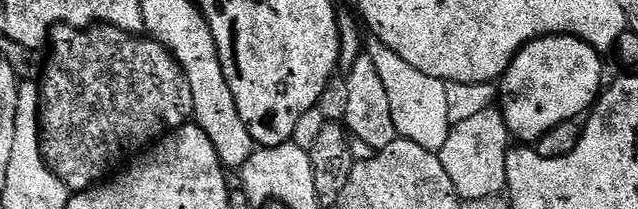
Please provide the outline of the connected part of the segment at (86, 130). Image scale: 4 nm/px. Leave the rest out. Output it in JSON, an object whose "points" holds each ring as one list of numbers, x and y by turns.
{"points":[[99,24,87,28,57,26,50,35,51,50,52,59,50,57,47,59,46,69,42,75,42,85,40,86,42,145,44,147,45,161,55,171,56,175,63,180,69,191,90,190,93,186,103,183,109,176,115,175,133,156,139,155,145,148,151,147,165,136,171,135,172,131,177,130,179,126,189,125,190,119,193,117,194,96,188,78,184,74,184,69,176,62,176,57,163,44,157,42,155,38,141,36,140,34,128,34,125,30]]}

